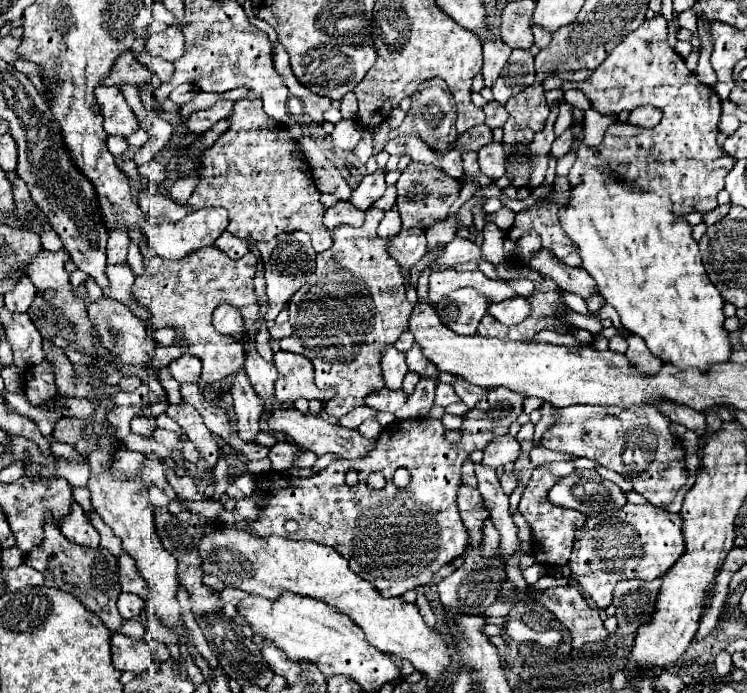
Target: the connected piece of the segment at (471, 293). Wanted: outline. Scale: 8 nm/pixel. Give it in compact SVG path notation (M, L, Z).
M457 289L435 305L439 319L457 335L475 335L489 299L475 289Z

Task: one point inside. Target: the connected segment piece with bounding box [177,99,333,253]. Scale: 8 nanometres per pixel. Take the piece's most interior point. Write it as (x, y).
(254, 170)

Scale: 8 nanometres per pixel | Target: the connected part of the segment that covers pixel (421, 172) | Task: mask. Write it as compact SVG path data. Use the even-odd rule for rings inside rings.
M411 161L397 181L397 211L401 215L403 229L411 229L411 227L427 229L431 227L431 223L435 223L435 219L445 219L449 207L459 197L459 191L461 191L459 179L445 175L441 169L431 167L427 163Z

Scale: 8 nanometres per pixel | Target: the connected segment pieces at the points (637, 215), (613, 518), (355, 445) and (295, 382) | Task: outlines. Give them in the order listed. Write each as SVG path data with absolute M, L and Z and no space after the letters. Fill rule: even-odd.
M593 167L577 187L571 187L559 223L577 245L583 269L597 281L603 299L617 309L623 327L639 335L653 355L677 369L707 369L713 363L729 361L731 343L729 333L723 329L721 293L707 277L697 241L691 235L691 225L685 223L685 217L673 213L669 199L621 183L607 167Z
M627 503L621 511L607 509L607 513L589 513L583 529L577 531L573 555L569 561L571 577L581 585L585 597L597 607L611 605L613 587L621 579L653 581L665 575L673 563L683 555L683 519L667 513L655 505Z
M281 407L281 409L271 411L269 427L273 431L285 433L293 443L297 443L305 451L313 451L317 457L321 457L325 453L333 453L339 459L363 459L371 451L371 447L375 445L373 439L361 437L357 429L345 429L345 427L339 427L339 425L329 425L319 415L301 413L297 409L293 409L293 407Z
M277 351L273 363L279 371L279 377L275 381L275 399L281 405L293 405L297 399L327 401L331 395L335 395L333 389L317 389L313 383L313 367L303 355Z

